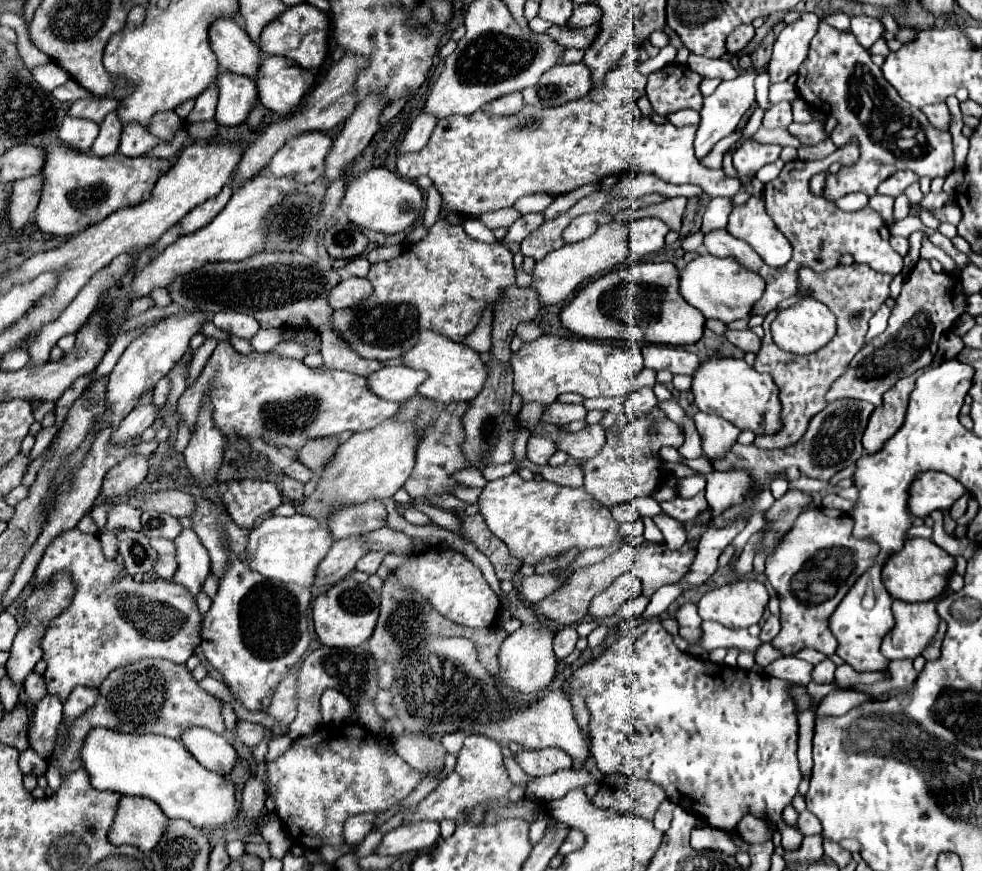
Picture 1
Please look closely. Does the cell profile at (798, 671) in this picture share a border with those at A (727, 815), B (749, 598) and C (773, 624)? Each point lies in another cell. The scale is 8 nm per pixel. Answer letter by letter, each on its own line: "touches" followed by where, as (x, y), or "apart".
A: touches (778, 678)
B: apart
C: apart

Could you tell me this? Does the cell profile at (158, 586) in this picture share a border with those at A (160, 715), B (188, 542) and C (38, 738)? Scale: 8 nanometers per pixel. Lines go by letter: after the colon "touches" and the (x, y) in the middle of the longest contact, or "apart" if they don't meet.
A: touches (141, 660)
B: touches (184, 587)
C: touches (55, 696)

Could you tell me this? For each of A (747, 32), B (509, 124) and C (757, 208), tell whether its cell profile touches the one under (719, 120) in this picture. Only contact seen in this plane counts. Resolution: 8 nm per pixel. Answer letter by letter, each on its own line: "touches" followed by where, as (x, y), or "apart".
A: apart
B: touches (693, 144)
C: apart

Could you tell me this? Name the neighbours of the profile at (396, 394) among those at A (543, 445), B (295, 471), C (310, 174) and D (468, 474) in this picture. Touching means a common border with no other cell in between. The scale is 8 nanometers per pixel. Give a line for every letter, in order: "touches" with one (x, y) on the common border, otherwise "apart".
A: apart
B: apart
C: apart
D: apart

